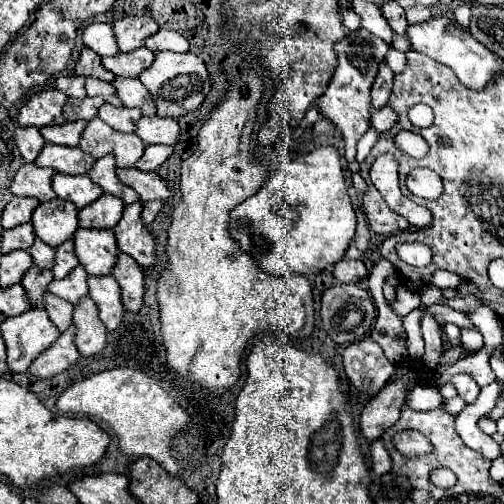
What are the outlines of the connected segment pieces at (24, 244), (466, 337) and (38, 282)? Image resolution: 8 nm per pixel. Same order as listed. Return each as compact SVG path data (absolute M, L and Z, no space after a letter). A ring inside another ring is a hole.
M31 223L17 225L17 229L9 229L1 233L1 253L11 253L15 249L29 249L33 245L35 233Z
M476 328L460 329L461 331L461 344L465 349L476 352L484 346L484 340L481 333Z
M35 265L27 269L27 273L25 273L23 279L21 279L21 285L25 287L27 299L29 299L29 303L31 303L33 307L39 307L39 309L43 307L41 297L43 297L43 293L47 291L47 285L49 285L51 281L53 281L53 273L51 273L51 271L47 271L47 269L37 269Z

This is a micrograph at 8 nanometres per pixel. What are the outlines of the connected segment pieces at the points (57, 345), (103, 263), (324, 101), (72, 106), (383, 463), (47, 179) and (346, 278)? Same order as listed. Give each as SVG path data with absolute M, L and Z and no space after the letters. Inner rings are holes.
M69 327L67 331L63 331L59 335L59 339L41 353L41 357L37 357L33 361L33 365L29 367L31 375L39 377L39 379L47 379L53 377L65 369L69 369L71 365L77 363L79 359L79 351L73 345L73 327Z
M77 229L73 235L73 245L75 245L75 255L79 263L85 267L89 275L109 275L113 269L113 261L117 261L117 241L111 229Z
M355 29L347 31L341 41L335 43L337 51L337 69L333 71L333 77L329 81L327 91L315 101L315 107L321 111L321 115L331 121L341 133L345 141L345 159L353 163L355 159L355 145L361 139L365 131L369 131L369 117L371 117L371 85L377 77L379 65L385 59L385 53L389 51L389 43L381 41L367 29Z
M69 97L63 107L63 117L65 117L65 121L77 121L77 119L91 121L103 103L105 101L101 97L85 97L85 99Z
M377 439L371 445L371 473L373 475L385 475L391 469L391 457L383 445L381 439Z
M35 163L21 165L13 177L11 193L15 197L35 197L41 203L55 199L55 191L51 189L51 179L55 171L49 167L37 167Z
M341 259L333 269L333 277L339 283L359 283L367 277L367 267L359 259Z

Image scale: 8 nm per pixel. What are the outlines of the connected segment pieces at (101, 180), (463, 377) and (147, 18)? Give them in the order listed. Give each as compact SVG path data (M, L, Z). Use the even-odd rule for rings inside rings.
M103 155L101 159L97 159L89 171L91 181L95 181L105 193L121 197L125 205L139 201L137 193L133 189L129 189L127 185L123 185L117 175L115 175L115 157L113 155Z
M457 373L451 377L451 383L453 387L459 391L459 395L467 401L467 403L473 403L477 397L479 397L479 385L473 381L473 377L469 373Z
M129 15L125 19L111 23L117 39L119 51L133 51L143 45L149 35L159 31L159 25L151 19L151 15Z

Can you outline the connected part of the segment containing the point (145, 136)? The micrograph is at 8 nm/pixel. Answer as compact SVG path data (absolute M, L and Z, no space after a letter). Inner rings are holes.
M141 117L137 121L137 131L145 145L175 145L179 137L179 125L175 119L163 119L163 117Z

